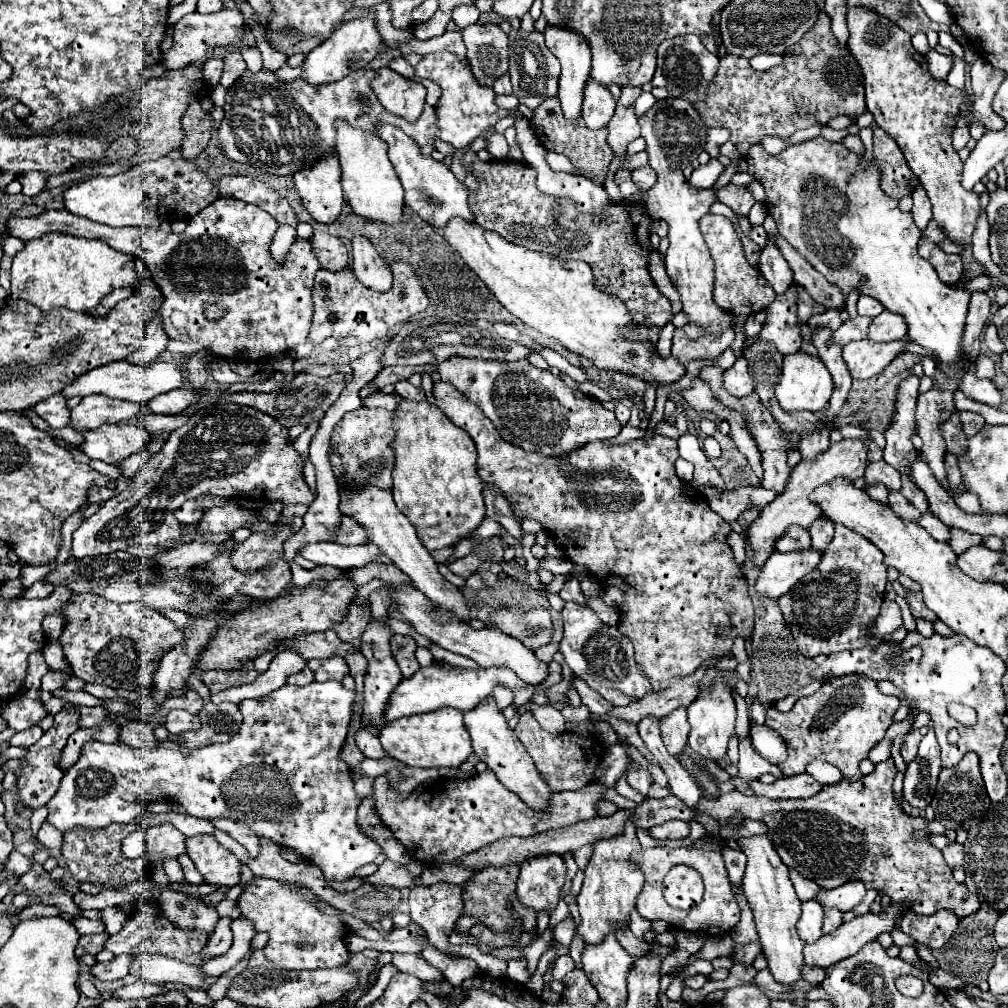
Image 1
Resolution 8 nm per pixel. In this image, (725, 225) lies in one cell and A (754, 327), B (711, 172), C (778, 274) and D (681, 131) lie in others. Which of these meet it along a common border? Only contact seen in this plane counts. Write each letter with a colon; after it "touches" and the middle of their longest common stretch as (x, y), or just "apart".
A: touches (757, 312)
B: apart
C: touches (767, 280)
D: touches (714, 267)

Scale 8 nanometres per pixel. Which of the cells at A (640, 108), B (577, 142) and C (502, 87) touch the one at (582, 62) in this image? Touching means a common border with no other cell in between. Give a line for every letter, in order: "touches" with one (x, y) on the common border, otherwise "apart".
A: apart
B: touches (563, 113)
C: apart

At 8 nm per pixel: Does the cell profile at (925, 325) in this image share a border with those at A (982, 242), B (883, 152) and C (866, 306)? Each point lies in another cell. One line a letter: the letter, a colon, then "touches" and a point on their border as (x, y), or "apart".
A: apart
B: touches (880, 180)
C: touches (875, 298)

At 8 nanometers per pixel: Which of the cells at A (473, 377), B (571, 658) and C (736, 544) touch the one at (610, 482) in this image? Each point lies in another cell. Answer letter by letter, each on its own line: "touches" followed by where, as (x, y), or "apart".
A: touches (507, 440)
B: touches (634, 655)
C: touches (731, 549)

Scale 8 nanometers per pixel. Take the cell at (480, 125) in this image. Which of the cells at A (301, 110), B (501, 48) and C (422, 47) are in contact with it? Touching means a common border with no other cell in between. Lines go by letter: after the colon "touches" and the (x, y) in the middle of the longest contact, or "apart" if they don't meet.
A: touches (436, 122)
B: touches (475, 77)
C: touches (446, 50)

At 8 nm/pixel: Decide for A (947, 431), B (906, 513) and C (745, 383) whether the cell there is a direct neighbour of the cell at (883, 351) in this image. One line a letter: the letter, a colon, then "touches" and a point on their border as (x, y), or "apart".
A: apart
B: apart
C: apart

